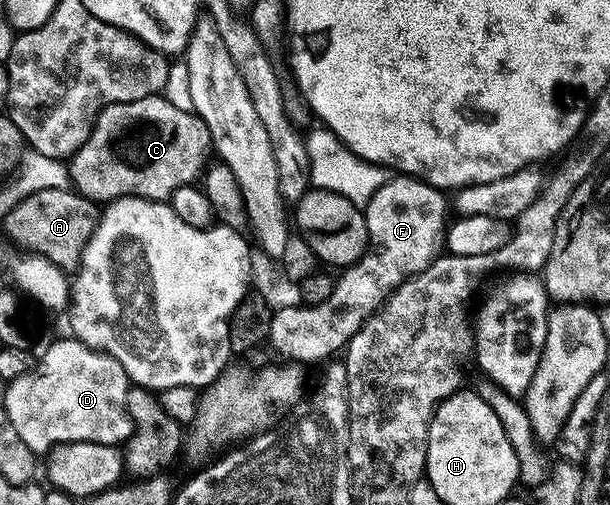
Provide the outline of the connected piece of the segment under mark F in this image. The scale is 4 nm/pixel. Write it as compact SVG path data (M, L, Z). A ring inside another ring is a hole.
M393 175L390 176L389 180L383 183L383 187L379 187L379 191L375 191L375 195L371 195L371 199L367 204L363 206L363 212L365 214L365 222L367 223L367 235L369 236L369 247L365 250L365 254L357 260L353 265L342 268L340 270L341 278L333 285L333 290L322 299L318 305L306 304L304 307L301 305L287 307L286 310L279 310L274 312L273 318L271 319L271 331L269 332L268 344L271 346L274 341L277 341L276 350L283 353L284 351L299 363L306 363L305 361L323 361L326 362L332 353L340 354L342 350L349 344L349 340L352 339L355 334L361 330L363 323L367 320L372 313L377 312L378 309L384 305L385 301L389 296L396 291L397 288L402 285L405 281L409 280L416 273L421 273L435 258L442 256L443 246L447 241L447 220L445 221L445 205L447 209L447 197L442 190L437 189L434 185L429 185L426 181L421 181L418 177L411 177L408 175Z

